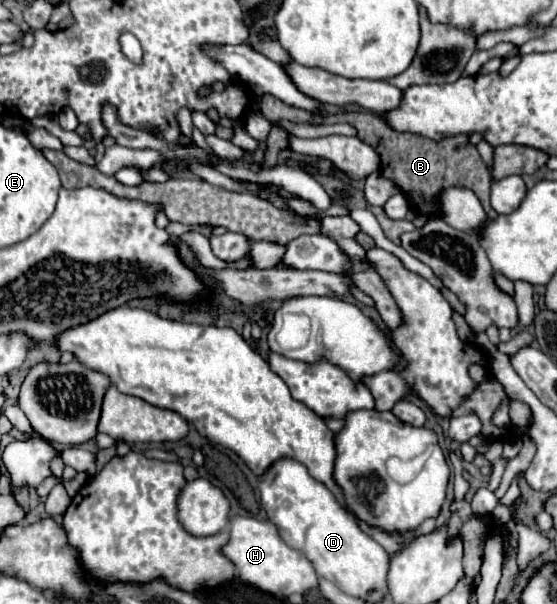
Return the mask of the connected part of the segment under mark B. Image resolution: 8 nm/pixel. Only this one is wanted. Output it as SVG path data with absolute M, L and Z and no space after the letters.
M263 95L261 99L261 113L271 121L271 133L269 133L269 149L271 151L281 151L281 149L289 149L289 139L293 137L287 129L283 129L281 125L277 125L279 121L293 121L293 123L311 123L311 125L335 125L335 123L349 123L357 129L357 137L371 145L379 157L381 157L381 165L379 165L379 173L383 177L387 177L389 181L393 181L401 193L407 195L409 199L409 207L413 209L413 213L417 213L419 217L425 219L433 219L433 217L441 217L441 191L449 189L449 187L465 187L471 189L485 213L495 219L497 213L491 209L489 205L489 191L491 191L491 175L489 175L489 167L483 163L483 159L479 157L477 149L473 145L467 143L467 135L457 135L457 137L447 137L443 141L431 141L427 137L421 135L413 135L413 133L399 133L395 129L391 129L381 115L365 111L365 109L353 109L353 111L345 111L339 115L317 115L317 113L309 113L303 109L295 109L285 105L283 101L279 101L273 95Z

